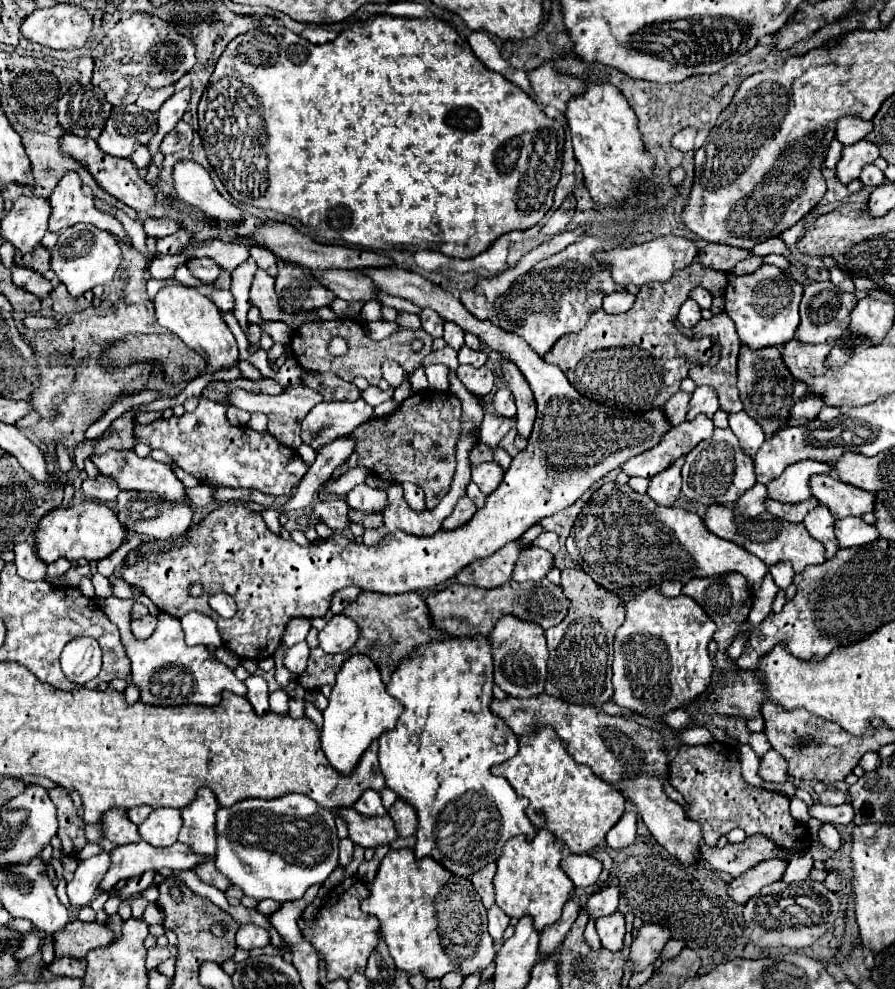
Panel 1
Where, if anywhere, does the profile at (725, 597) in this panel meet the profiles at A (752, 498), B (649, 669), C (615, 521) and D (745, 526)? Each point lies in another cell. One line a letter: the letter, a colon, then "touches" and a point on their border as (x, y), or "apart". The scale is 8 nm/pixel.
A: apart
B: touches (704, 610)
C: touches (727, 573)
D: apart

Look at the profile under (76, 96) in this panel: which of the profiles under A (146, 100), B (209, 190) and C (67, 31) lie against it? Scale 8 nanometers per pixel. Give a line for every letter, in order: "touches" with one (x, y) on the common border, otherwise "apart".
A: apart
B: apart
C: apart

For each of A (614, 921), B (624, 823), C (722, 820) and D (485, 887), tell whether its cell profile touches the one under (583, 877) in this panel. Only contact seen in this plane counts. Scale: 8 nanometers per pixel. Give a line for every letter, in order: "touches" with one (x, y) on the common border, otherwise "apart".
A: apart
B: apart
C: apart
D: apart

